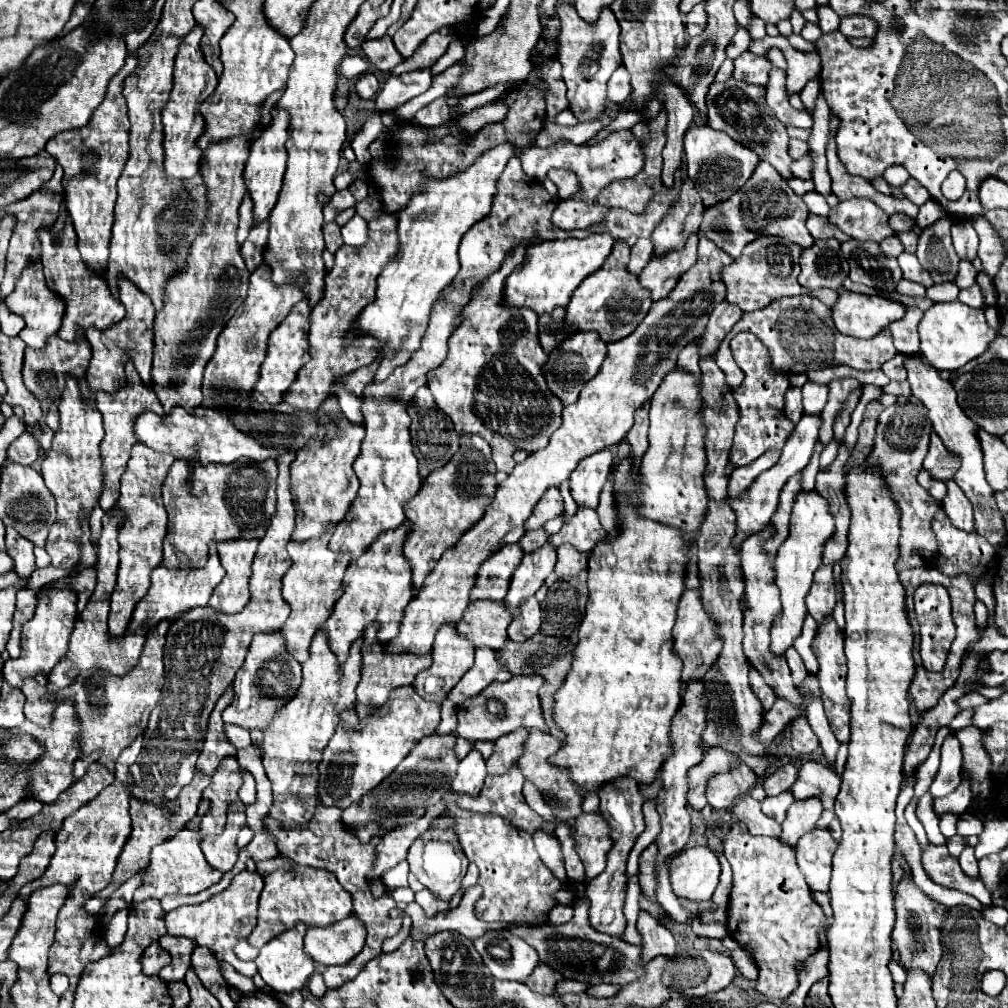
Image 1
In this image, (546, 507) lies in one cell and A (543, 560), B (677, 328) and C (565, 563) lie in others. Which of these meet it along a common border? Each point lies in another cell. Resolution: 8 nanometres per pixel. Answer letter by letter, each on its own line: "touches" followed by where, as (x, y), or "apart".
A: apart
B: touches (540, 500)
C: apart

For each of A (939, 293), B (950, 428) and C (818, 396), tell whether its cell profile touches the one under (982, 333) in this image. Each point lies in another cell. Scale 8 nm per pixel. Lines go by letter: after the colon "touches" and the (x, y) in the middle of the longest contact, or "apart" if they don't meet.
A: touches (946, 301)
B: touches (929, 364)
C: apart

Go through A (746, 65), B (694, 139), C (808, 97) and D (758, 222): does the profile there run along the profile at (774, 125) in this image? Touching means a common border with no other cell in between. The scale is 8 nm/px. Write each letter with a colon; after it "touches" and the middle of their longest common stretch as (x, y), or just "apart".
A: touches (747, 81)
B: touches (734, 139)
C: apart
D: touches (773, 168)

